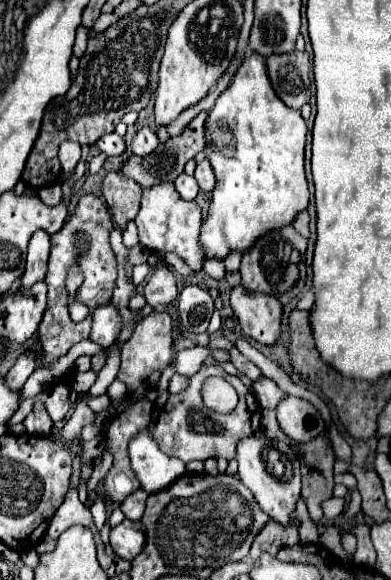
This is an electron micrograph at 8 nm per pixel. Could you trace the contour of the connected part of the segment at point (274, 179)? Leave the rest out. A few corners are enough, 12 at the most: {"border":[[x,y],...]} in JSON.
{"border":[[246,56],[206,120],[224,260],[310,204],[308,126]]}

